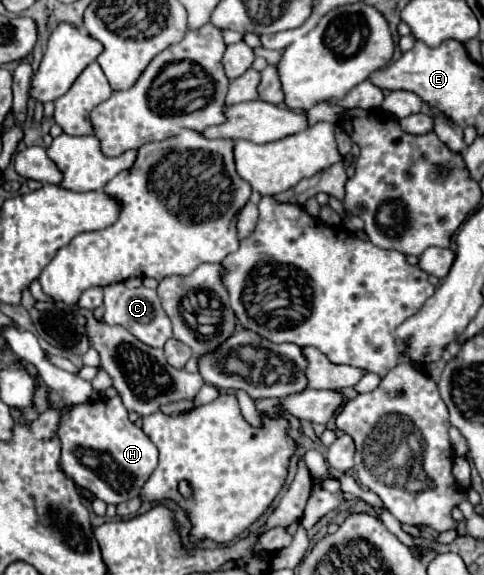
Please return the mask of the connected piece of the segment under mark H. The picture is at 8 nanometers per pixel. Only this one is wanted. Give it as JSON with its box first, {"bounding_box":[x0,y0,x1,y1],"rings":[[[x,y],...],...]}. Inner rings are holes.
{"bounding_box":[58,396,158,504],"rings":[[[120,396],[74,406],[74,410],[64,414],[58,436],[62,440],[62,470],[78,486],[90,490],[106,504],[120,504],[140,496],[142,486],[158,464],[156,446],[136,424],[128,420],[128,410],[124,408]],[[100,454],[102,458],[98,458]],[[104,454],[106,476],[102,476]]]}

